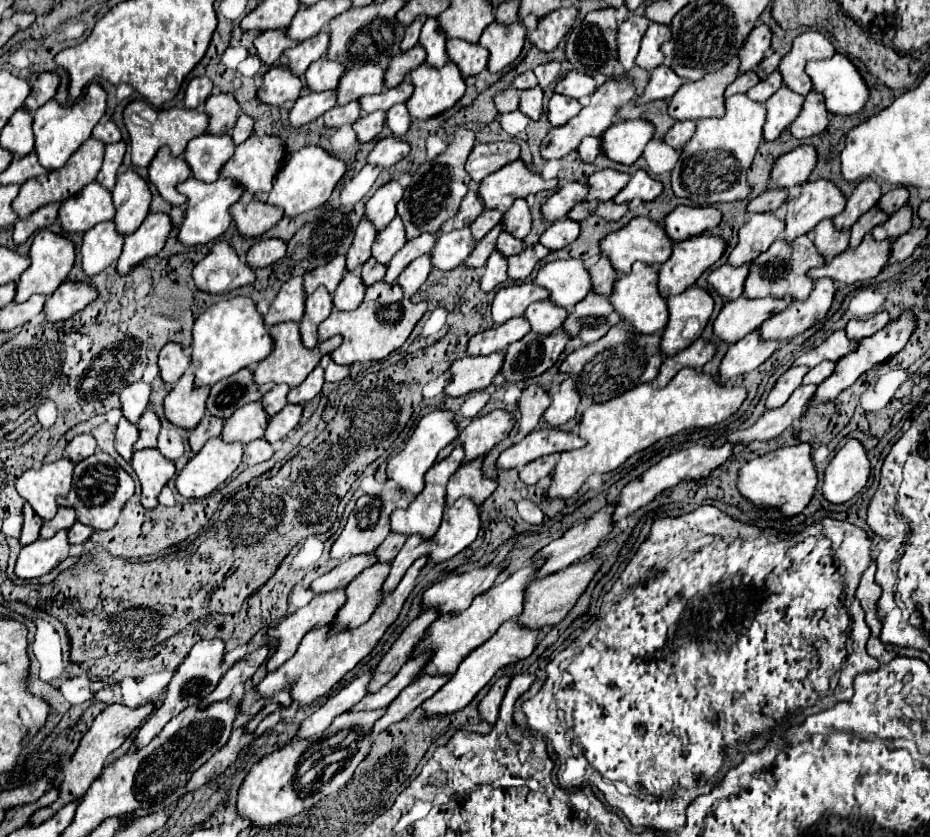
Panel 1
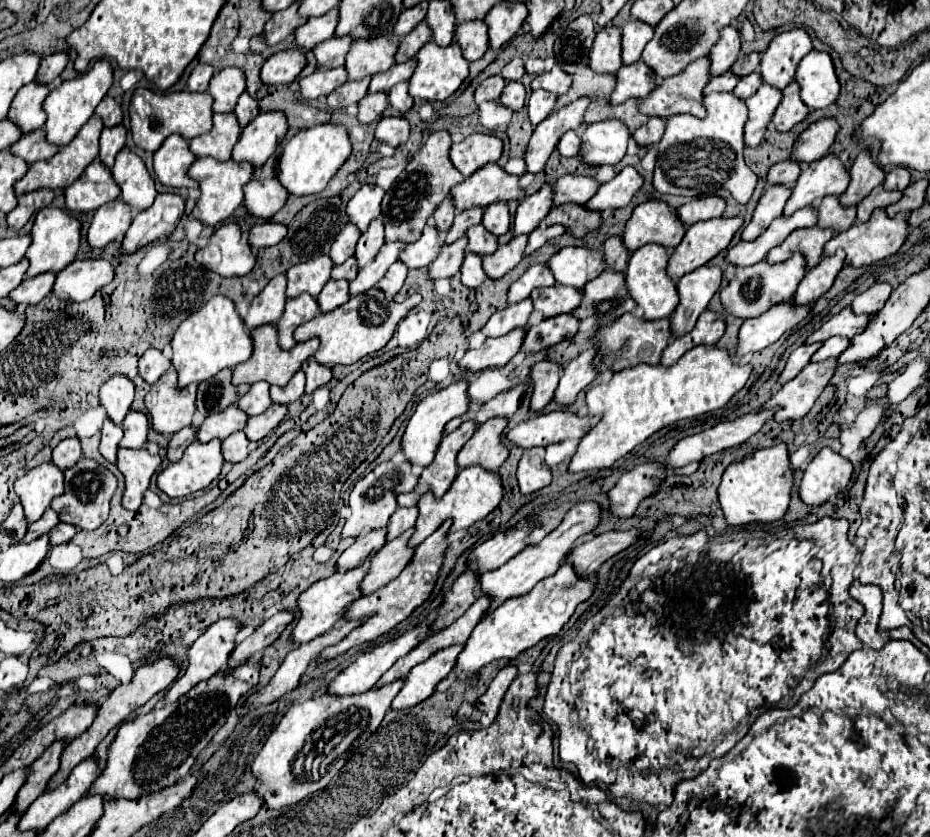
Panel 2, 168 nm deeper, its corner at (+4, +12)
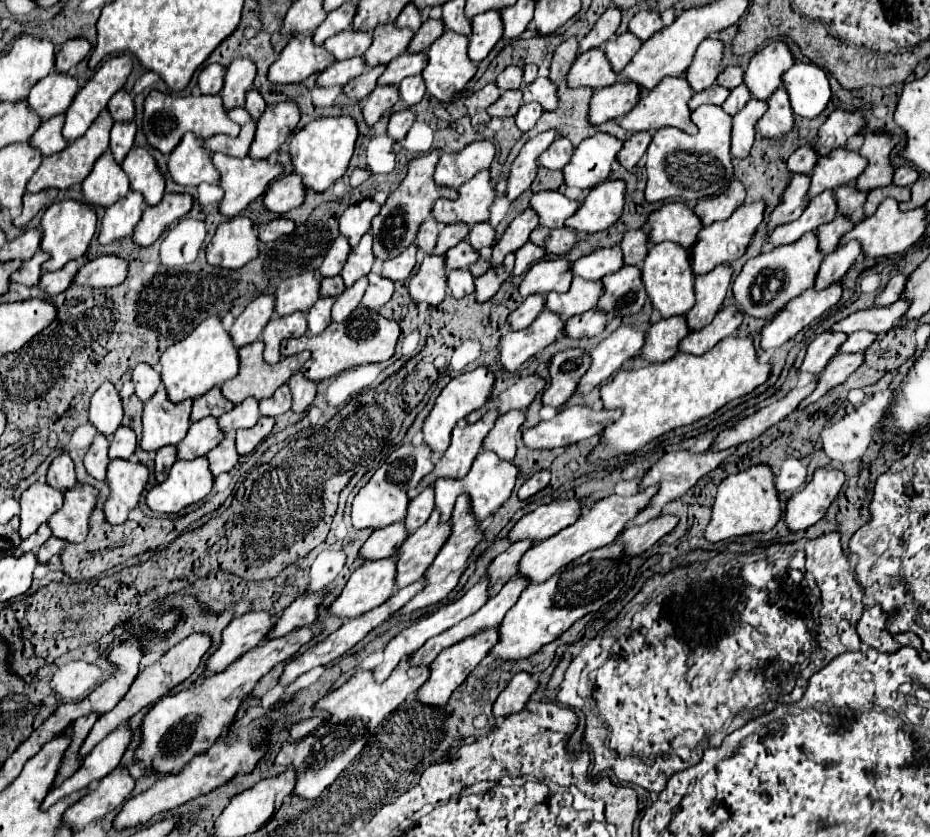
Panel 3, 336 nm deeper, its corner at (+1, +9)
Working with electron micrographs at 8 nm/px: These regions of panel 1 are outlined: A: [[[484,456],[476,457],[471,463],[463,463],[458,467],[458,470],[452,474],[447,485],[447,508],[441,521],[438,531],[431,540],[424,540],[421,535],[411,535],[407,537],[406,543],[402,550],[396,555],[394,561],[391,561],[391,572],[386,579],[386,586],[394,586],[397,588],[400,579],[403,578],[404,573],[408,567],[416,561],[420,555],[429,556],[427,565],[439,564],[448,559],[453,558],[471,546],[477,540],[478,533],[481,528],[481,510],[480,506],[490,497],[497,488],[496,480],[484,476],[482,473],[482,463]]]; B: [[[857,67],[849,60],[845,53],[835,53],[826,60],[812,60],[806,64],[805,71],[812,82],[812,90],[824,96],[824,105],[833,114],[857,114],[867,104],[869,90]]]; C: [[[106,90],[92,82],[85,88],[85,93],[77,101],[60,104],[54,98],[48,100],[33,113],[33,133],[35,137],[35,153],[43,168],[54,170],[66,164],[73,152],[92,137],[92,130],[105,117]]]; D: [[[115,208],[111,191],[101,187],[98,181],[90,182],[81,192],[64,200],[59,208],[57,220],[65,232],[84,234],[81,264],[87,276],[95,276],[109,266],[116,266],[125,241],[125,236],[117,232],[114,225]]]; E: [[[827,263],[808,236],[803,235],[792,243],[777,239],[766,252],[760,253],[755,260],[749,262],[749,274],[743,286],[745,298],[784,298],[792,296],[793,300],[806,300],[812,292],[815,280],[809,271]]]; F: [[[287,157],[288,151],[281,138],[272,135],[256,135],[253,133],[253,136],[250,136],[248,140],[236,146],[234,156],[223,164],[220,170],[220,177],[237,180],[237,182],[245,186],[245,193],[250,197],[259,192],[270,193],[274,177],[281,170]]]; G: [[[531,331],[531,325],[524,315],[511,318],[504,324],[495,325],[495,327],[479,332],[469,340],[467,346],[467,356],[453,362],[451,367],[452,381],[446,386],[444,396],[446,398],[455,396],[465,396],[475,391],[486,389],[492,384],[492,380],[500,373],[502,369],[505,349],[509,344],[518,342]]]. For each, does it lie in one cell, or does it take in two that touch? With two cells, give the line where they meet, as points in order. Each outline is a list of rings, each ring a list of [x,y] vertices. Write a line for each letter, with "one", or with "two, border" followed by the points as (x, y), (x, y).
A: two, border (447, 505), (459, 497), (467, 496), (479, 506)
B: one
C: one
D: two, border (112, 221), (100, 221), (83, 233)
E: one
F: one
G: two, border (504, 351), (493, 351), (486, 355), (467, 355)

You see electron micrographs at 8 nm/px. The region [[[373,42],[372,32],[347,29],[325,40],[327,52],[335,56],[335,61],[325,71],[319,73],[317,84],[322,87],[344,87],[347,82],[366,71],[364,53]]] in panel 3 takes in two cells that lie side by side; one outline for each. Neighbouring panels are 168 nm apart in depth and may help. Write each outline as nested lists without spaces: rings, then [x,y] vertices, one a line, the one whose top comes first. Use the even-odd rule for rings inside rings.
[[[349,28],[325,40],[324,47],[327,52],[335,56],[336,61],[343,61],[351,57],[364,56],[371,42],[373,42],[372,32]]]
[[[364,56],[351,57],[343,61],[334,61],[325,71],[319,73],[317,84],[322,87],[344,87],[347,82],[366,71]]]

